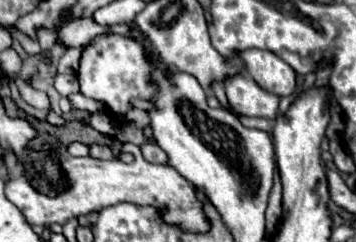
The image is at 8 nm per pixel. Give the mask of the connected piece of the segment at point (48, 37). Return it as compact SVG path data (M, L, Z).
M39 30L39 46L43 52L51 52L57 44L57 36L53 30Z

